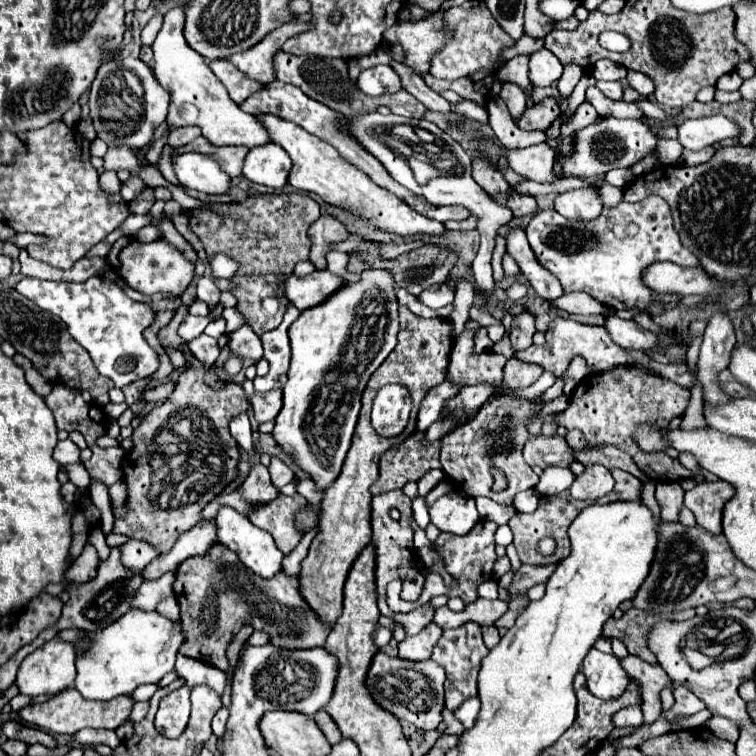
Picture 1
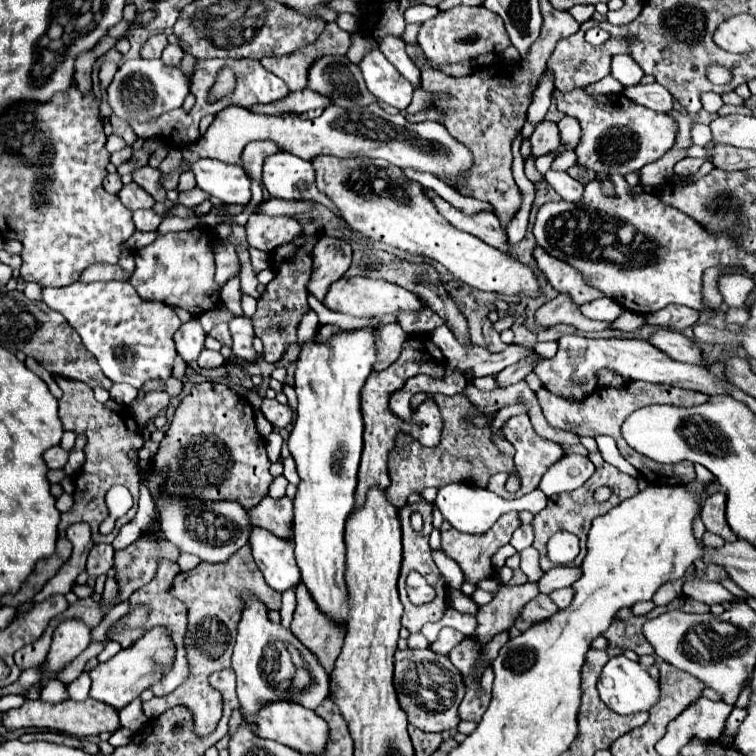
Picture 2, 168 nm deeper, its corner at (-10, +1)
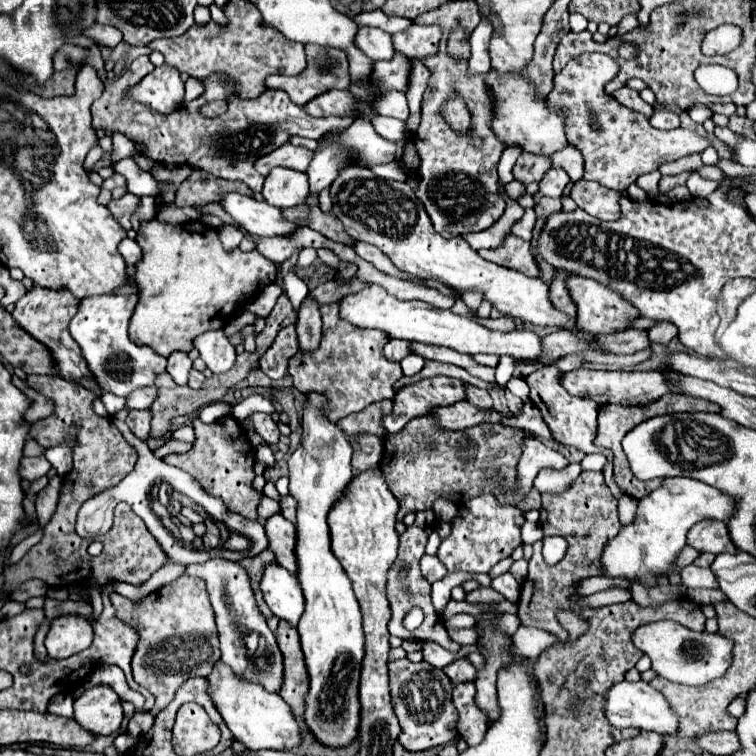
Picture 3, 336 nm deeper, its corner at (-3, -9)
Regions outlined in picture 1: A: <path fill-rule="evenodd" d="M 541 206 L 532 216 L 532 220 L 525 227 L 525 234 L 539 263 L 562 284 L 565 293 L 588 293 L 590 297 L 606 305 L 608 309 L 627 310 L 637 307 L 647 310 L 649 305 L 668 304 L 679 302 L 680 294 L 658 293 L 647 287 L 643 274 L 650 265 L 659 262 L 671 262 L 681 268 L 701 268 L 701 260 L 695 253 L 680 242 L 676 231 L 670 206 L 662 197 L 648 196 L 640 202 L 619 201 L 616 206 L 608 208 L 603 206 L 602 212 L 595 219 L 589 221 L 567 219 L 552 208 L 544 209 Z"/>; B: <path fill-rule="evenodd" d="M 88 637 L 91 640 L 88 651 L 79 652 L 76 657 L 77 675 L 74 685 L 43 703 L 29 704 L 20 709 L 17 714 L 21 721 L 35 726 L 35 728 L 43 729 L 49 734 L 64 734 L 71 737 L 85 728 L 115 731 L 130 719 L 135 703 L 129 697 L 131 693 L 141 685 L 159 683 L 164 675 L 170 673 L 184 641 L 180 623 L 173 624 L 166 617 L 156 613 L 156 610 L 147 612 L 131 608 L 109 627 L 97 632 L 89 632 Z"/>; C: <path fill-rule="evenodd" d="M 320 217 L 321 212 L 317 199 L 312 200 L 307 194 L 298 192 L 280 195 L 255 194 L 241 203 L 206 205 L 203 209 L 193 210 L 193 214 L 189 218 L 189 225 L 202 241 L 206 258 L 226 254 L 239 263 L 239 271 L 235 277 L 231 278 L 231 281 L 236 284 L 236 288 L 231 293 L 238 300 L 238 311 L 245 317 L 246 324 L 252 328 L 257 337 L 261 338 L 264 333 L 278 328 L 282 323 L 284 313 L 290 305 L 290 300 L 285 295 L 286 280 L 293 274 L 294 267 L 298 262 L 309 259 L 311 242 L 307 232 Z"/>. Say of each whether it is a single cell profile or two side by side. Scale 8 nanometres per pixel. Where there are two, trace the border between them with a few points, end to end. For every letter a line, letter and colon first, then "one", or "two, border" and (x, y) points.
A: one
B: two, border (73, 685), (82, 696), (90, 699), (109, 700), (114, 696), (128, 696)
C: one

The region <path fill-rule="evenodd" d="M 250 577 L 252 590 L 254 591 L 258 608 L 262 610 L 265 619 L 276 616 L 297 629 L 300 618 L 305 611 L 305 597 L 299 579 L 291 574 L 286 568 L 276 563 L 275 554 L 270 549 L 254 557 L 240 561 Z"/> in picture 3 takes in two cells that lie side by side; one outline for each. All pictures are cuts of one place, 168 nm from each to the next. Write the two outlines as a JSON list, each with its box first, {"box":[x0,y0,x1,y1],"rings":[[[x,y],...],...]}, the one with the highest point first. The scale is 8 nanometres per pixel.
[{"box":[240,549,276,619],"rings":[[[270,549],[264,551],[262,554],[258,554],[257,556],[245,558],[244,560],[240,561],[240,566],[243,566],[243,568],[247,570],[247,573],[249,574],[252,590],[254,591],[258,608],[262,610],[265,619],[273,616],[271,610],[269,610],[269,607],[265,603],[265,599],[260,587],[264,567],[267,567],[268,563],[276,563],[275,554],[272,553]]]},{"box":[260,563,306,629],"rings":[[[268,563],[268,566],[264,567],[260,587],[273,616],[297,629],[306,605],[296,575],[279,563]]]}]

